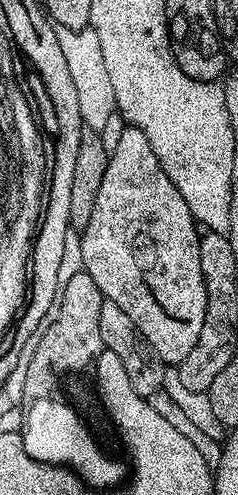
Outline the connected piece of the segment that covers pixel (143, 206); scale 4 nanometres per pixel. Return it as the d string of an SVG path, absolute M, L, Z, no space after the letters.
M125 128L116 142L116 150L110 152L108 170L104 170L96 206L92 206L92 218L88 218L88 226L80 235L83 269L100 286L103 297L116 302L132 318L136 330L150 343L163 365L177 366L184 362L204 326L206 291L200 270L200 228L188 210L188 202L180 198L180 190L172 186L172 178L164 174L160 158L152 154L152 145L138 128Z

